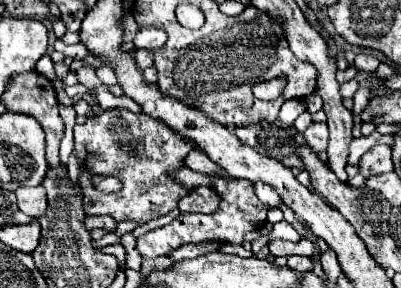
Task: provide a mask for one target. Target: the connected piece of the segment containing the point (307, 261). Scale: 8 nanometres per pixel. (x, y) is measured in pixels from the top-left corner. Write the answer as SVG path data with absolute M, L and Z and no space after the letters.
M287 256L287 264L291 266L291 270L297 270L297 272L303 272L303 270L313 270L313 264L311 264L311 258L301 258L301 256Z

